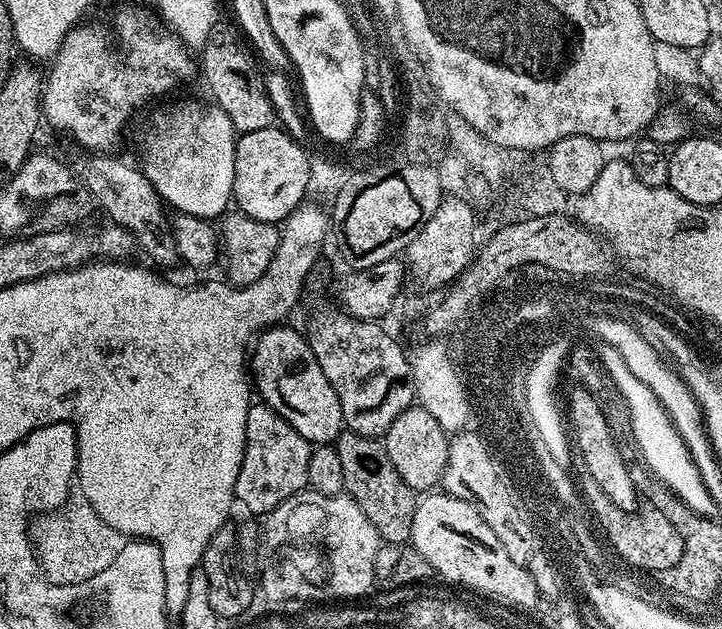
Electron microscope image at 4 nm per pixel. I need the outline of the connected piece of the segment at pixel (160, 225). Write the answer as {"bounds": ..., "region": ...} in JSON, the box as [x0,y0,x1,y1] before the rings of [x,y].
{"bounds":[78,153,178,265],"region":[[[93,153],[87,156],[89,157],[78,167],[78,176],[85,191],[89,191],[108,214],[107,219],[131,232],[136,238],[139,251],[144,251],[153,260],[153,265],[177,263],[178,251],[172,233],[172,221],[164,201],[160,199],[151,182],[144,177],[143,171],[116,158],[114,154]]]}

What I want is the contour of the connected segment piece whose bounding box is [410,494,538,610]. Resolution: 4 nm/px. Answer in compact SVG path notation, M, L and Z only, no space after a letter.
M436 494L425 495L416 505L410 544L411 547L418 550L418 554L422 554L422 558L426 558L426 562L430 562L433 573L437 577L441 576L442 579L449 580L452 584L461 584L462 587L469 588L472 592L481 592L489 601L506 604L515 610L535 609L538 603L538 593L534 578L525 565L514 562L514 558L506 554L506 546L502 546L494 530L490 530L485 514L479 512L473 504L465 500L445 494L432 495Z

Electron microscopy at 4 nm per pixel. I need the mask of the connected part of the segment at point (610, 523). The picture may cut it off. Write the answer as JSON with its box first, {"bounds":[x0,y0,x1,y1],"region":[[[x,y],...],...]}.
{"bounds":[576,469,682,572],"region":[[[581,469],[581,474],[576,478],[579,491],[594,516],[595,525],[602,528],[609,549],[616,553],[630,566],[649,572],[654,568],[668,566],[676,562],[682,545],[678,532],[674,530],[673,522],[663,509],[656,508],[650,512],[640,512],[638,509],[626,510],[608,502],[604,493],[598,490],[597,481],[588,469]]]}

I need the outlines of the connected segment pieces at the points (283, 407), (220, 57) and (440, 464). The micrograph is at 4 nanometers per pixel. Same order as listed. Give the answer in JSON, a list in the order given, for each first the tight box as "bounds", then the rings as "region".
[{"bounds":[250,326,346,445],"region":[[[273,326],[259,333],[251,349],[250,376],[255,391],[263,403],[286,418],[309,444],[335,445],[346,428],[338,394],[334,394],[334,386],[326,382],[326,374],[322,374],[322,366],[318,366],[318,358],[314,358],[314,350],[310,350],[305,333],[284,327],[288,326]]]},{"bounds":[202,22,277,133],"region":[[[217,22],[207,42],[202,45],[202,76],[204,72],[204,80],[212,91],[211,99],[226,114],[226,118],[230,118],[237,133],[266,130],[277,123],[276,112],[268,97],[265,81],[256,73],[256,64],[248,53],[245,37],[229,24]]]},{"bounds":[382,406,449,494],"region":[[[413,406],[402,410],[394,422],[390,422],[390,430],[386,430],[382,437],[382,443],[386,454],[390,454],[390,462],[394,462],[394,470],[417,493],[424,494],[441,483],[446,462],[448,461],[449,433],[439,424],[438,419],[427,410],[419,406]]]}]

